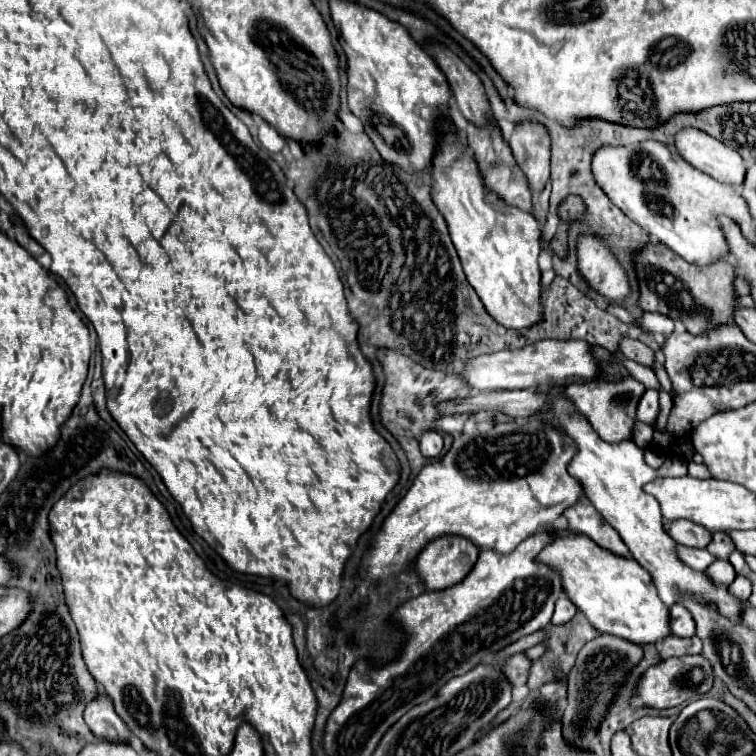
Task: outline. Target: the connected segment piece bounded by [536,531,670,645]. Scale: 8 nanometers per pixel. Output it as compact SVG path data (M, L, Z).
M560 531L554 543L548 549L544 547L536 559L558 569L566 595L600 633L616 635L636 645L656 643L670 635L670 607L660 601L652 577L634 559L600 549L590 537L574 535L572 531Z

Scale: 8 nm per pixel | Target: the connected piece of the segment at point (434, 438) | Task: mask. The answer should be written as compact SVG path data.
M428 431L420 437L420 451L424 457L438 457L442 453L442 437L436 431Z

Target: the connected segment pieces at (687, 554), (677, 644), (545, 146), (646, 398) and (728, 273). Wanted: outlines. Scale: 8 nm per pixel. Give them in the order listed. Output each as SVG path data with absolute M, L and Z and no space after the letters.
M684 545L678 547L678 555L684 563L688 563L696 571L706 571L708 565L716 561L716 557L712 557L706 549L690 549L690 547L684 547Z
M698 635L692 637L668 637L664 639L664 649L662 649L662 659L668 657L678 657L678 655L696 655L702 653L702 641Z
M522 123L508 139L516 165L528 179L532 197L538 197L550 177L550 137L542 125Z
M646 389L646 393L642 395L640 403L638 403L638 421L646 423L646 425L654 425L656 419L658 419L658 413L660 413L660 405L658 405L658 391L652 391L652 389Z
M648 245L636 255L636 273L640 285L640 307L650 313L662 313L674 319L676 331L700 335L718 325L732 325L732 311L736 311L738 295L734 291L732 263L718 261L704 269L690 265L662 245Z

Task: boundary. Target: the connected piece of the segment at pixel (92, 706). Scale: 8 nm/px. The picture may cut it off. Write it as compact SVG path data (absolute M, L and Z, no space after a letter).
M102 693L98 699L86 705L84 711L86 725L98 739L108 739L108 741L124 741L130 743L130 731L124 725L124 721L118 717L114 711L112 701Z

